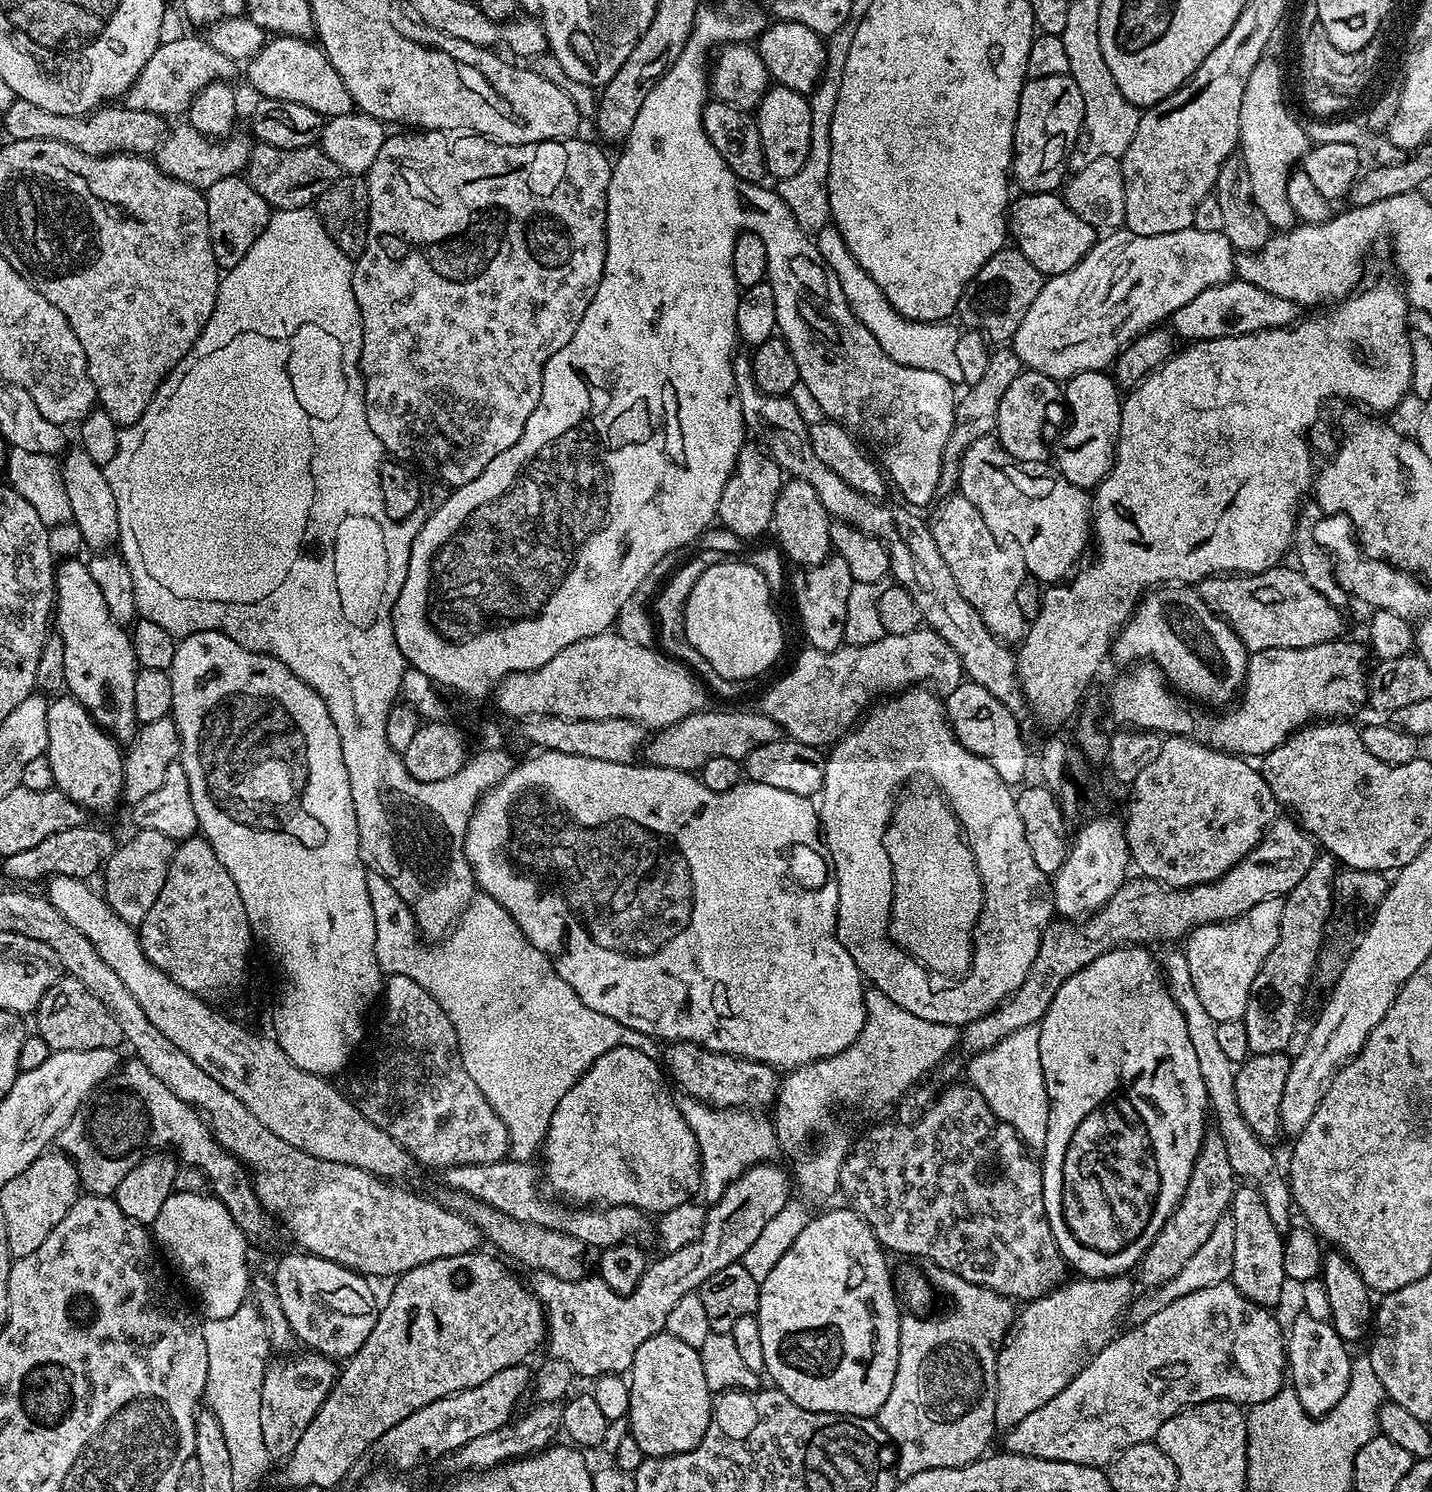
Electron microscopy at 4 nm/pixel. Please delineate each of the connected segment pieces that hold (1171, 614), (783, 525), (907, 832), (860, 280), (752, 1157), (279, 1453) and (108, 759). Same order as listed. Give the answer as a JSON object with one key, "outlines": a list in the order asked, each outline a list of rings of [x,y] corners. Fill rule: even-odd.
{"outlines":[[[[1160,586],[1149,591],[1137,603],[1136,611],[1112,641],[1110,652],[1113,657],[1117,656],[1124,666],[1147,658],[1163,672],[1164,679],[1181,697],[1204,706],[1231,705],[1248,677],[1250,653],[1240,641],[1240,635],[1222,617],[1209,610],[1206,602],[1202,602],[1199,591],[1192,586]]],[[[792,478],[781,488],[774,506],[771,531],[776,532],[775,543],[791,563],[793,560],[796,564],[811,566],[827,560],[832,552],[830,542],[832,523],[826,506],[822,506],[822,498],[818,498],[818,490],[814,490],[810,482]]],[[[931,791],[901,795],[892,810],[888,829],[884,831],[884,849],[890,858],[894,882],[890,935],[929,973],[937,977],[960,978],[972,967],[972,937],[984,911],[984,884],[980,881],[980,871],[960,827],[960,820],[943,795],[939,791]]],[[[827,226],[818,232],[818,243],[824,254],[824,260],[832,268],[842,286],[842,294],[846,294],[846,302],[852,313],[876,335],[882,350],[894,362],[902,366],[910,366],[918,370],[934,370],[934,374],[942,374],[954,386],[964,384],[962,369],[958,363],[957,347],[961,334],[959,327],[955,328],[952,322],[918,322],[907,320],[894,306],[888,304],[886,294],[878,290],[878,282],[858,266],[858,258],[850,254],[850,246],[842,238],[842,234],[834,226]]],[[[684,1098],[679,1101],[680,1112],[700,1148],[700,1187],[703,1199],[715,1202],[722,1198],[728,1184],[738,1179],[747,1168],[771,1161],[777,1155],[778,1145],[773,1121],[756,1110],[746,1108],[713,1108],[700,1100]]],[[[311,1350],[301,1351],[301,1356],[293,1360],[273,1359],[264,1370],[262,1382],[262,1438],[273,1461],[287,1461],[302,1430],[310,1426],[314,1414],[328,1397],[328,1392],[336,1382],[338,1368],[329,1357]]],[[[60,694],[48,706],[48,750],[54,782],[75,804],[92,812],[108,812],[124,795],[124,758],[121,745],[96,722],[75,696]]]]}

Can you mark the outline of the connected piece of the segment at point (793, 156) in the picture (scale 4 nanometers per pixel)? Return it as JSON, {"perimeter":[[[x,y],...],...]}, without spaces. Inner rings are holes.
{"perimeter":[[[779,86],[769,87],[768,93],[760,99],[760,104],[754,109],[754,119],[758,126],[758,134],[762,138],[762,154],[764,155],[764,170],[773,181],[790,178],[806,163],[810,151],[811,106],[809,97],[802,92]]]}

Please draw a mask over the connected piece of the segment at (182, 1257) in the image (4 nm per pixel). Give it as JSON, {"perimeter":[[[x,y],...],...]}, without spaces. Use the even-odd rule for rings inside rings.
{"perimeter":[[[173,1191],[162,1202],[154,1225],[154,1240],[161,1249],[168,1251],[186,1283],[204,1307],[209,1320],[230,1318],[234,1310],[242,1307],[250,1296],[250,1271],[248,1251],[250,1245],[245,1234],[230,1218],[230,1210],[217,1196],[207,1191],[186,1193]]]}

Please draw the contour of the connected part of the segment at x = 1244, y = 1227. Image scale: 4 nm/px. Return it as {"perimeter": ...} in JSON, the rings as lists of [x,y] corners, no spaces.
{"perimeter":[[[1237,1187],[1230,1215],[1234,1222],[1234,1266],[1230,1282],[1246,1299],[1261,1306],[1273,1306],[1279,1302],[1286,1285],[1282,1270],[1284,1236],[1274,1226],[1270,1214],[1266,1214],[1266,1202],[1262,1202],[1262,1194],[1254,1187]]]}

